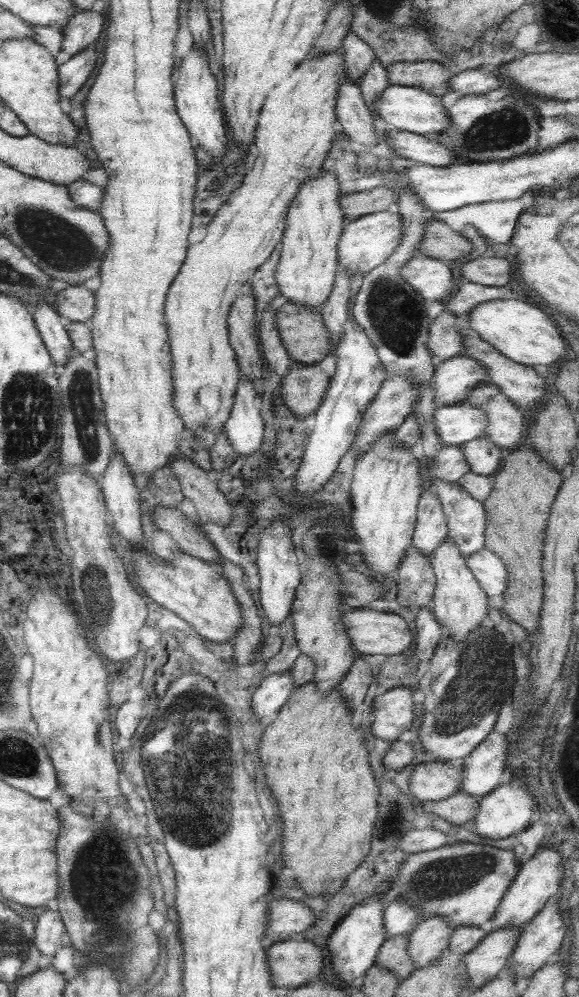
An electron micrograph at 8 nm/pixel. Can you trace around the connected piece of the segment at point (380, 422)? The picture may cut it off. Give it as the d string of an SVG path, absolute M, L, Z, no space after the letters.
M399 376L387 377L386 380L383 380L375 393L375 398L369 402L367 410L363 412L357 434L349 445L348 450L351 450L355 457L367 452L368 448L371 448L372 442L386 434L388 430L394 429L392 440L402 444L405 448L410 448L419 438L418 426L416 426L414 417L411 417L411 410L417 400L416 386L412 383L413 381Z

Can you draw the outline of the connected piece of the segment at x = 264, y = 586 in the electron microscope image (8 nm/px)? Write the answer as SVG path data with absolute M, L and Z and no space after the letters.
M282 520L272 522L260 534L255 564L258 574L258 604L265 618L264 626L267 632L273 632L275 626L283 623L289 617L294 592L300 583L301 569L291 543L290 528Z

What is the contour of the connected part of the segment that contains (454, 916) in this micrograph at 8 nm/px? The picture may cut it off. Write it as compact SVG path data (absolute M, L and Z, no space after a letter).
M453 841L447 846L435 848L405 856L405 861L398 864L394 872L389 889L395 893L407 906L418 910L420 917L426 919L431 916L442 916L453 930L448 938L447 950L453 954L465 955L485 936L479 925L487 922L494 915L503 894L510 888L510 884L518 871L519 863L513 852L499 850L479 844Z

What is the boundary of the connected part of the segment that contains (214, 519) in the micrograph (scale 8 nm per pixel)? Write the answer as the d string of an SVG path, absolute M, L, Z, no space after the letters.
M176 455L168 465L182 495L193 504L199 524L210 522L222 527L230 519L230 506L216 483L208 480L208 472L195 466L191 460Z

